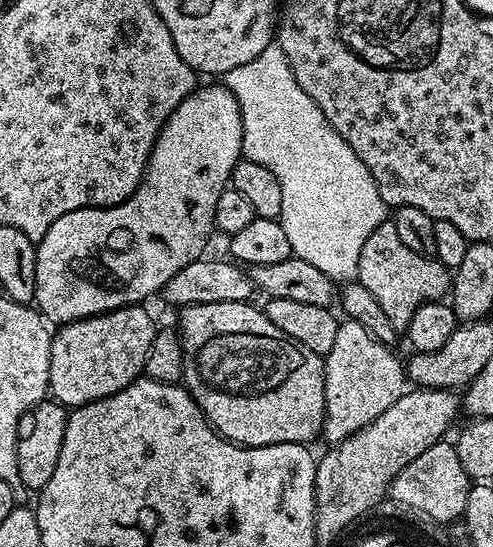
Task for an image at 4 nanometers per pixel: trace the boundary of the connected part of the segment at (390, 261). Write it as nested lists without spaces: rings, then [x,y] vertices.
[[[391,222],[381,224],[371,230],[371,238],[363,242],[363,254],[359,254],[357,280],[367,290],[371,290],[375,302],[383,309],[383,314],[399,330],[408,329],[411,318],[419,306],[441,300],[450,291],[451,272],[444,268],[432,255],[424,256],[408,246],[403,246],[399,233]]]

